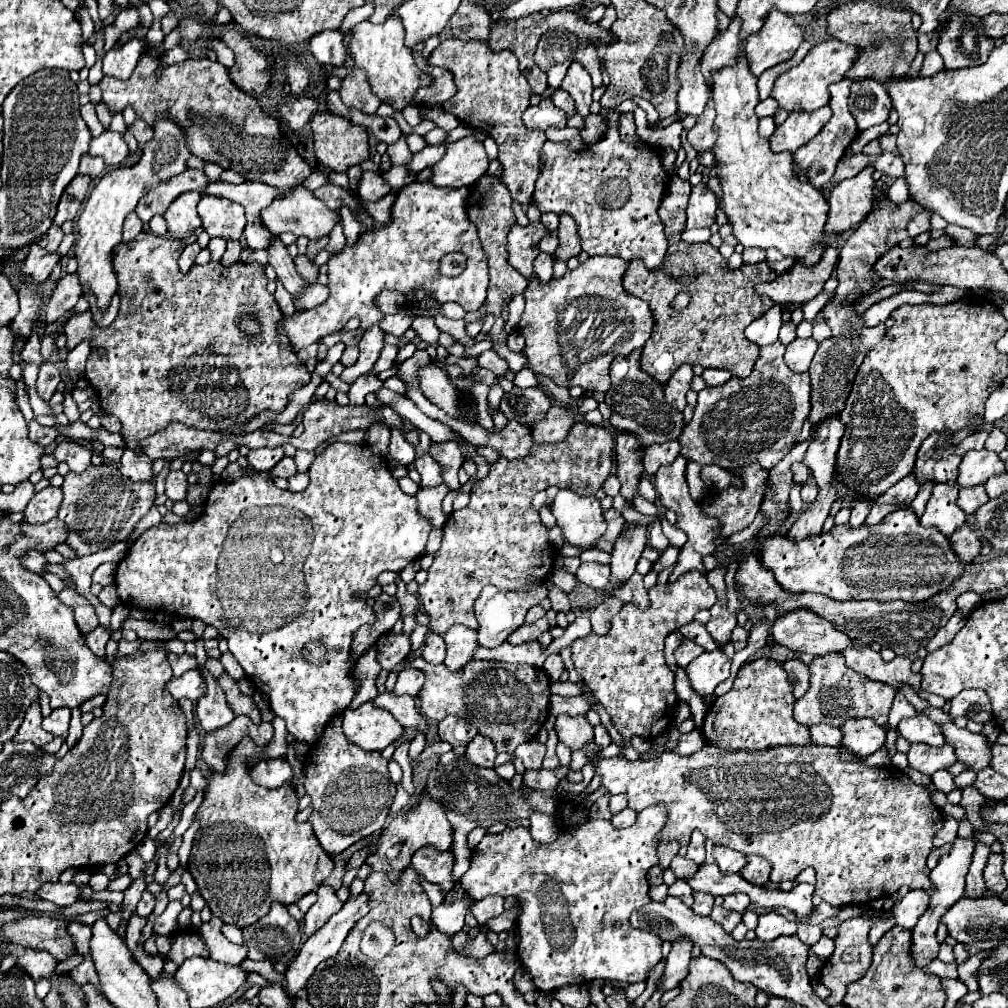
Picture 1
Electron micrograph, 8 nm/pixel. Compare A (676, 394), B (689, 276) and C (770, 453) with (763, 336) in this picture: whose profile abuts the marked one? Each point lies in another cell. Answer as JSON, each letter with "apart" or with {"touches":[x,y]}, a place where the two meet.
{"A":"apart","B":{"touches":[752,322]},"C":{"touches":[769,344]}}

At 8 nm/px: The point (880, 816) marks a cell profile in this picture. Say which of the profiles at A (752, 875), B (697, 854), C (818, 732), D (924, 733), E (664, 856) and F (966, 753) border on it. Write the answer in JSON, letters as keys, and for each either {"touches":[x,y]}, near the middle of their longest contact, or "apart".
{"A":{"touches":[766,860]},"B":{"touches":[691,834]},"C":{"touches":[826,745]},"D":"apart","E":{"touches":[669,842]},"F":"apart"}

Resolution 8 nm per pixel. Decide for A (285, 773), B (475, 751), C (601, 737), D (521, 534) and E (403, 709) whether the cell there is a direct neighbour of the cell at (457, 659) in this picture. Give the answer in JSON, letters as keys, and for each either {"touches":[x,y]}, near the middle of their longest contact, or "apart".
{"A":"apart","B":"apart","C":"apart","D":{"touches":[460,624]},"E":"apart"}

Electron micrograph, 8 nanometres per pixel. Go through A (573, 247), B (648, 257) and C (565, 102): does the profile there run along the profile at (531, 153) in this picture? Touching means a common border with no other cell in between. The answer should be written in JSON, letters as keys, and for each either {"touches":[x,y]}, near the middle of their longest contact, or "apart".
{"A":"apart","B":{"touches":[539,169]},"C":"apart"}

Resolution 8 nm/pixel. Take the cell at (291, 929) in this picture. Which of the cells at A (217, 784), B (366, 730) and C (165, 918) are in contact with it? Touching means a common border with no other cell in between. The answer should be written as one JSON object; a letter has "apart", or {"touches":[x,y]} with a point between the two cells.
{"A":{"touches":[265,914]},"B":"apart","C":"apart"}

